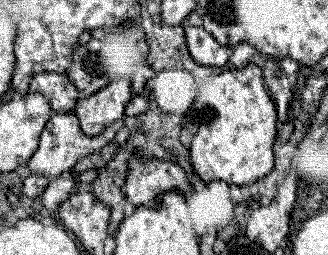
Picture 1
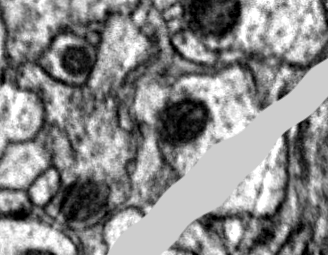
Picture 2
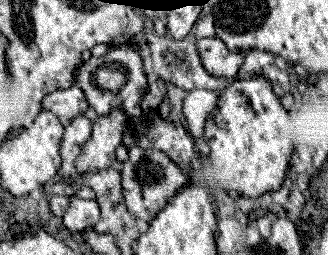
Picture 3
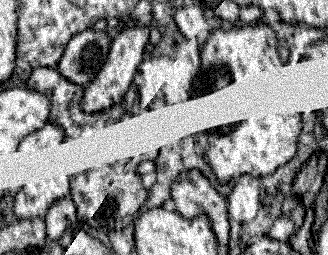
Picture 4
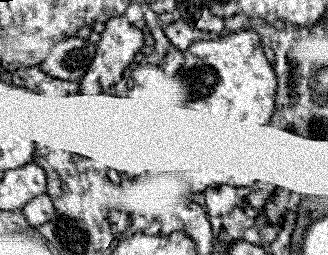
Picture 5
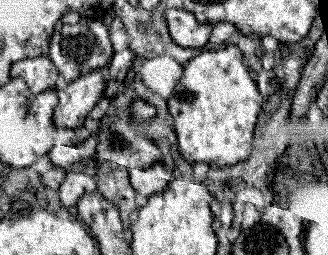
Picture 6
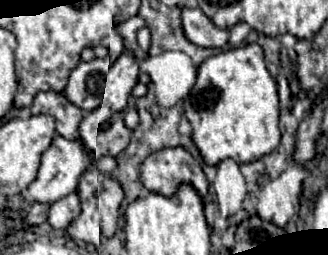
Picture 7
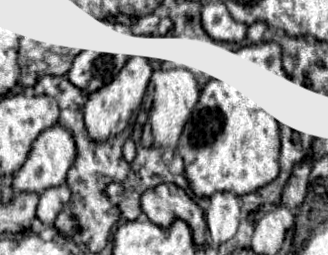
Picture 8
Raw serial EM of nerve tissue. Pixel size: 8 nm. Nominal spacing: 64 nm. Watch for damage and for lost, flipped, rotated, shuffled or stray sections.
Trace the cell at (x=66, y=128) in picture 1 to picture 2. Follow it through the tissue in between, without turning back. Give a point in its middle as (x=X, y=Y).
(x=23, y=162)

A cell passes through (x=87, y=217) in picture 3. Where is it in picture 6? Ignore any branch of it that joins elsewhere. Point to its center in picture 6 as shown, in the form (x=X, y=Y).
(x=76, y=184)

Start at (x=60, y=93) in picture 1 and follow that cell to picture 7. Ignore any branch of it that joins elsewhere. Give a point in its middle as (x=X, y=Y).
(x=68, y=116)

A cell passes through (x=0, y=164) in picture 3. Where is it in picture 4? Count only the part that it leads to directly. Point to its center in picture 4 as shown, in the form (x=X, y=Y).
(x=2, y=120)

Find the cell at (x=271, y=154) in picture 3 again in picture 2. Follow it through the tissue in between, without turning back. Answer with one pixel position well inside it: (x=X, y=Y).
(x=212, y=131)

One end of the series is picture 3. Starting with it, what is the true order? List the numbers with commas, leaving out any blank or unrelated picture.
3, 6, 1, 7, 8, 4, 5, 2

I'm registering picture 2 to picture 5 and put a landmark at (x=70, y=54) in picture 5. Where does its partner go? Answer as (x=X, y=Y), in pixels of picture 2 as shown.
(x=72, y=52)

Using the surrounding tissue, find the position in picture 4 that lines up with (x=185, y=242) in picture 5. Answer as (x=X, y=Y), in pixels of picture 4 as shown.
(x=205, y=237)

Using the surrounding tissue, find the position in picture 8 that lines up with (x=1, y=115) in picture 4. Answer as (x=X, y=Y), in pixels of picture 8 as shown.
(x=8, y=117)

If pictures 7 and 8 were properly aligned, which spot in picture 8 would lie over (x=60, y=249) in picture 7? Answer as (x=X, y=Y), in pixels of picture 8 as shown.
(x=48, y=243)

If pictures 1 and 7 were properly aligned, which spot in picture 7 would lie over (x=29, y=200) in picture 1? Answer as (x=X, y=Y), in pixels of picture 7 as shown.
(x=39, y=221)

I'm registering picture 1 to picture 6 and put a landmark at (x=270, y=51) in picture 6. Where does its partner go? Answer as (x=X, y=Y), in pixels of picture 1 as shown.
(x=290, y=71)

